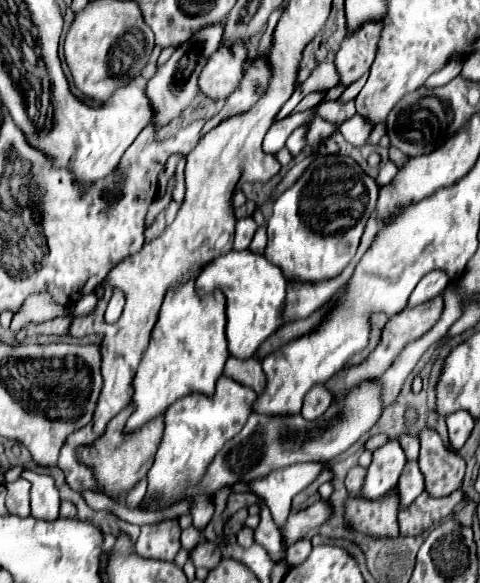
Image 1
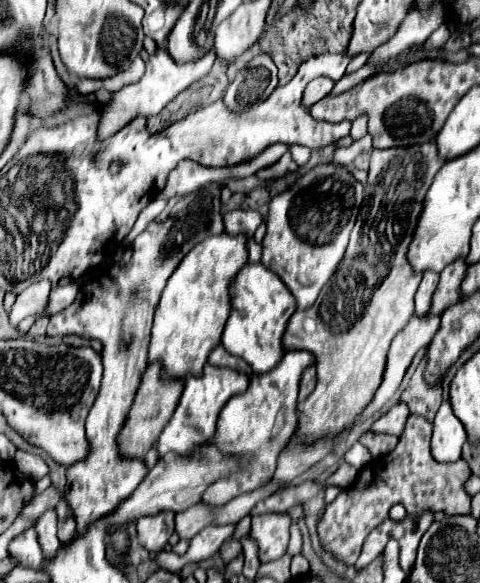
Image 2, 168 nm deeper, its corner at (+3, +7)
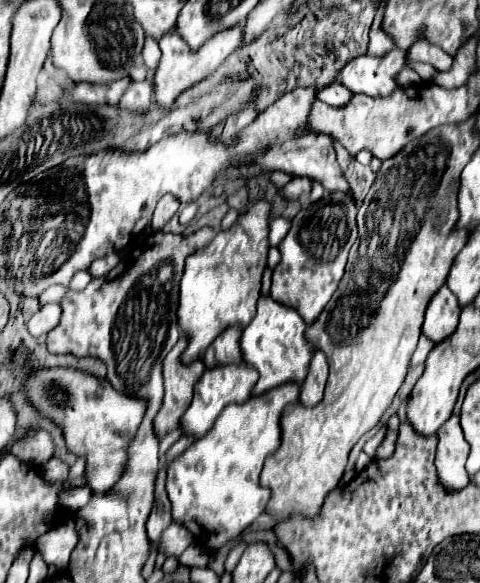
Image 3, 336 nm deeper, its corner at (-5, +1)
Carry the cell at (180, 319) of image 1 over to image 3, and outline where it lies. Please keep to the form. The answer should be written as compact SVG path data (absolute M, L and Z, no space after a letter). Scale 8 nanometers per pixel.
M257 201L247 207L247 213L241 215L229 231L219 231L215 239L205 247L195 251L187 257L185 273L181 279L181 297L179 297L179 309L177 309L177 321L181 331L187 335L187 347L181 355L181 363L189 365L191 361L197 361L203 357L207 347L231 325L241 325L245 329L257 311L257 299L261 291L261 275L267 267L267 251L269 251L269 203Z

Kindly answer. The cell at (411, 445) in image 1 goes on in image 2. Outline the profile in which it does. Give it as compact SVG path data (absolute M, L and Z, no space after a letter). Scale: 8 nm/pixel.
M405 403L393 405L381 419L377 419L371 427L373 433L389 433L389 435L401 435L405 421L409 417L409 409Z

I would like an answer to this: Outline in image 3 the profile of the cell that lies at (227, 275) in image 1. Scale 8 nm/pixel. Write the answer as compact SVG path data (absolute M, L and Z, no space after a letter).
M261 295L257 303L257 315L243 329L241 335L241 353L243 361L257 369L259 381L255 385L253 395L261 395L273 387L279 387L287 381L297 381L301 383L307 375L309 359L311 359L311 345L307 343L303 331L305 331L305 321L299 317L297 309L283 305L275 301L271 295Z

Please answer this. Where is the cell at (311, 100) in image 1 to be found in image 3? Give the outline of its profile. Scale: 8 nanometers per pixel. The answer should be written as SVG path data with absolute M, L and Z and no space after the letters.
M331 83L331 85L327 85L327 87L317 91L317 99L319 101L323 101L327 105L337 105L337 107L345 105L351 99L351 95L353 93L349 89L345 89L341 83Z

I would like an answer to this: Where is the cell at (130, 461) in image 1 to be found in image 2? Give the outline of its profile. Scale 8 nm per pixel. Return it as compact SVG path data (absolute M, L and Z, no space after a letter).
M153 361L147 367L145 375L143 375L143 381L139 385L135 403L133 403L133 407L129 411L129 417L127 417L127 423L125 423L125 427L119 435L121 455L145 457L145 453L153 447L153 443L157 441L157 437L161 435L161 431L169 423L173 411L177 409L177 403L179 403L179 397L181 397L181 391L183 391L185 383L183 381L163 381L161 371L163 371L163 365L159 365L159 361Z

